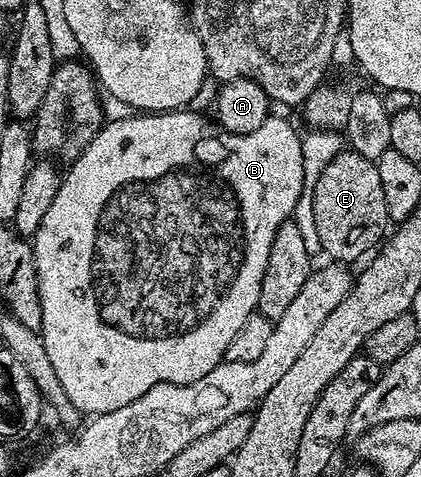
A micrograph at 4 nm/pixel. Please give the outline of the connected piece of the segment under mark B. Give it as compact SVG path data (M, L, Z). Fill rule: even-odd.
M173 110L173 111L170 111L170 112L158 112L158 113L155 113L155 114L128 114L128 115L132 115L132 116L128 116L128 117L126 117L126 118L125 118L125 120L112 120L112 119L109 119L109 120L108 120L108 121L107 121L107 123L105 123L105 124L104 124L104 125L103 125L103 127L101 127L101 129L100 129L100 133L99 133L99 134L97 134L97 135L96 135L96 136L95 136L95 138L94 138L94 139L93 139L93 140L92 140L92 141L91 141L91 142L90 142L90 146L86 146L86 150L85 150L85 151L84 151L84 152L83 152L83 154L82 154L82 155L80 155L80 157L79 157L79 158L78 158L78 159L76 159L76 160L74 160L74 161L71 161L71 164L70 164L70 167L69 167L69 168L72 168L72 169L70 169L70 170L69 170L69 172L67 172L67 171L65 171L65 172L64 172L64 173L63 173L63 176L62 176L62 179L61 179L61 182L60 182L60 189L59 189L59 190L58 190L58 194L54 194L54 202L50 202L50 210L46 210L46 218L42 218L42 226L38 226L38 230L37 230L37 231L36 231L36 234L35 234L35 236L33 236L33 237L31 237L31 240L30 240L30 243L31 243L31 246L32 246L32 253L33 253L33 254L34 254L34 266L35 266L35 267L36 267L36 277L37 277L37 278L38 278L38 298L39 298L39 299L40 299L40 301L41 301L41 302L42 302L42 326L41 326L41 327L40 327L40 331L39 331L39 333L40 333L40 337L42 337L42 338L43 338L43 339L44 339L44 345L45 345L45 346L46 346L46 354L50 354L50 363L52 363L52 364L53 364L53 365L54 365L54 371L55 371L55 372L57 372L57 374L58 374L58 382L62 382L62 387L63 387L63 388L64 388L64 389L66 389L66 394L70 394L70 402L74 402L74 406L75 406L75 407L76 407L76 408L78 408L78 409L80 409L80 411L81 411L81 413L84 413L84 414L99 414L99 413L102 413L102 412L109 412L109 411L110 411L110 410L118 410L118 406L126 406L126 405L127 405L127 404L129 404L129 403L130 403L130 402L134 402L134 401L135 401L135 400L137 400L137 399L138 399L138 398L142 398L142 397L143 397L143 396L144 396L144 395L145 395L145 394L147 394L147 393L148 393L148 391L150 391L150 389L152 389L152 388L153 388L153 387L154 387L154 386L158 386L158 385L159 385L159 384L189 384L189 383L190 383L190 382L194 382L194 381L195 381L195 380L197 380L197 379L198 379L198 378L202 378L202 377L203 377L203 376L205 376L205 375L206 375L206 374L210 374L210 370L214 370L214 366L218 366L218 365L219 365L219 364L220 364L220 362L221 362L221 360L223 360L223 359L224 359L224 351L225 351L225 350L226 350L226 346L230 346L230 342L234 342L234 334L238 334L238 330L242 330L242 326L243 326L243 325L244 325L244 323L245 323L245 322L246 322L246 318L250 318L250 317L251 317L251 316L253 316L253 315L254 315L254 313L255 313L255 312L256 312L256 303L257 303L257 302L258 302L258 290L262 290L262 274L266 274L266 258L270 258L270 242L274 242L274 234L278 234L278 226L282 226L282 222L286 222L286 221L287 221L287 220L288 220L288 219L290 219L290 217L291 217L291 216L292 216L292 215L293 215L293 213L295 213L295 211L296 211L296 203L297 203L297 202L299 202L299 200L300 200L300 199L302 199L302 197L303 197L303 196L304 196L304 195L305 195L305 191L304 191L304 171L303 171L303 170L302 170L302 146L301 146L301 145L300 145L300 142L301 142L301 139L302 139L302 136L301 136L301 133L300 133L300 132L299 132L299 131L298 131L298 132L297 132L297 133L296 133L296 132L295 132L295 130L294 130L294 129L292 129L292 124L291 124L291 122L290 122L290 121L288 121L288 120L283 120L283 118L282 118L282 117L280 117L280 116L276 116L276 114L272 114L272 115L269 115L269 117L268 117L268 120L267 120L267 121L266 121L266 122L262 122L262 126L258 126L258 130L254 130L254 134L230 134L230 133L229 133L229 132L225 132L225 131L224 131L224 129L223 129L223 128L221 128L221 127L220 127L220 125L219 125L219 124L217 124L217 123L215 123L215 122L213 122L213 121L212 121L212 120L211 120L211 119L209 119L209 117L208 117L208 120L209 120L209 121L208 121L208 120L207 120L207 118L206 118L206 117L204 117L204 114L201 114L201 113L200 113L200 112L199 112L199 111L196 111L196 110Z

